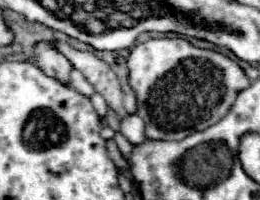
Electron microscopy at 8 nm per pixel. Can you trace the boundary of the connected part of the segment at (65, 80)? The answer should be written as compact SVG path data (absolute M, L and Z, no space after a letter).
M37 43L33 47L33 55L37 59L37 67L45 75L57 79L63 85L69 85L71 63L61 53L57 53L57 49L53 45L49 45L49 43Z

